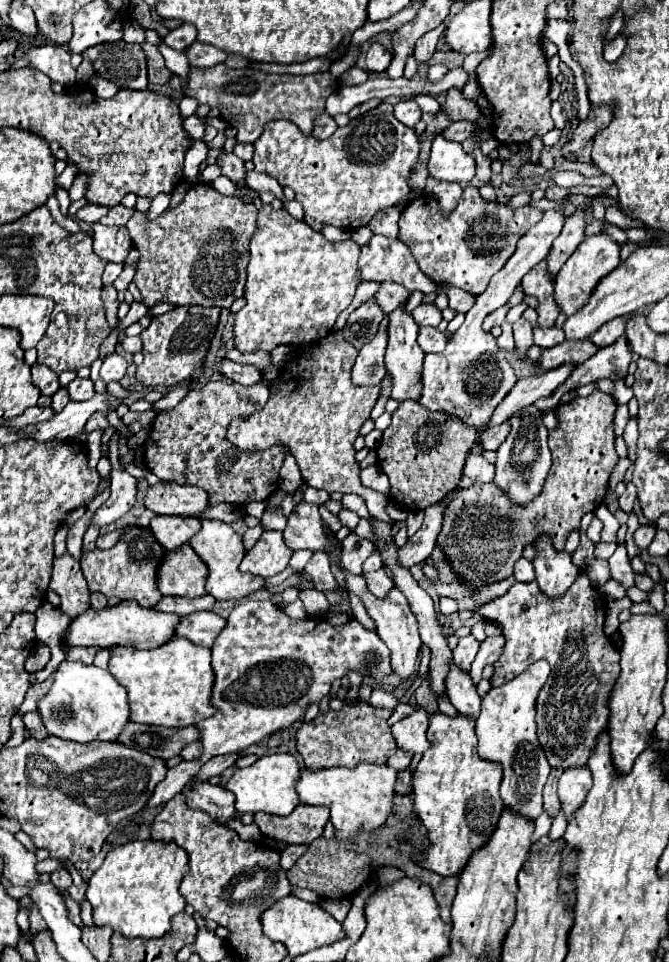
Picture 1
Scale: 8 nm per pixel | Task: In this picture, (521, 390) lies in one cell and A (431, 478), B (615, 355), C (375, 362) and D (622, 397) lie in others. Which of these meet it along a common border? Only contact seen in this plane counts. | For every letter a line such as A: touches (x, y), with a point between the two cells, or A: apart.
A: touches (472, 442)
B: touches (555, 388)
C: apart
D: apart

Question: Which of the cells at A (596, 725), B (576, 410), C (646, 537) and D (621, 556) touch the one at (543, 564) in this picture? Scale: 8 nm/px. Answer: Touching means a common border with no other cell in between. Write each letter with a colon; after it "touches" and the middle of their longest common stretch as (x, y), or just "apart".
A: touches (556, 595)
B: touches (551, 539)
C: apart
D: apart

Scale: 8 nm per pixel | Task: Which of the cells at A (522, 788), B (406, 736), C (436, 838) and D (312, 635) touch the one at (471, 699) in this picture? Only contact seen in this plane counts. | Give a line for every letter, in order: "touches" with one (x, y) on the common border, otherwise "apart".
A: touches (480, 707)
B: apart
C: touches (467, 714)
D: apart

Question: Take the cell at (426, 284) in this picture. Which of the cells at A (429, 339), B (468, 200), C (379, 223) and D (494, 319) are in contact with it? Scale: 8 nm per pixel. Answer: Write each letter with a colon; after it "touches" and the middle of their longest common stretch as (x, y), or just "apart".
A: apart
B: touches (416, 261)
C: touches (385, 235)
D: apart

